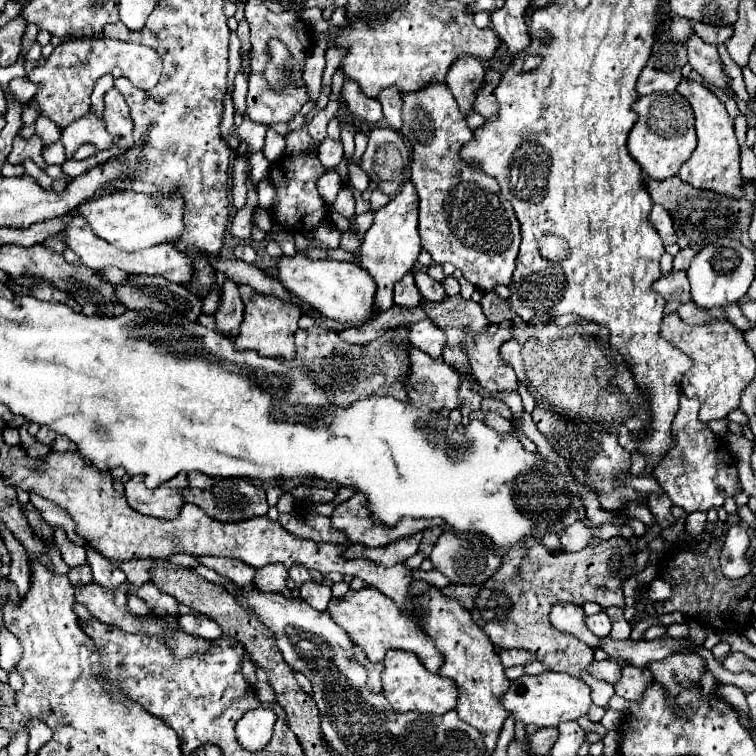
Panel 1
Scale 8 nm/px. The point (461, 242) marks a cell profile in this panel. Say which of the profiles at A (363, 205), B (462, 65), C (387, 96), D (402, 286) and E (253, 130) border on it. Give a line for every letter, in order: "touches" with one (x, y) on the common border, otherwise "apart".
A: apart
B: touches (454, 99)
C: touches (401, 112)
D: apart
E: apart

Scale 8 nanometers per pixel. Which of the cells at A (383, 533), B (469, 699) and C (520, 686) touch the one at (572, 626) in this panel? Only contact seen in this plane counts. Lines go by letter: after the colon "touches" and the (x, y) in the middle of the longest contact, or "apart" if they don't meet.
A: apart
B: apart
C: apart

